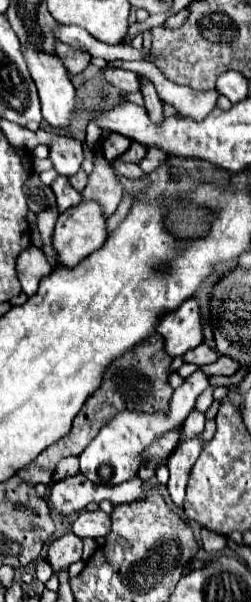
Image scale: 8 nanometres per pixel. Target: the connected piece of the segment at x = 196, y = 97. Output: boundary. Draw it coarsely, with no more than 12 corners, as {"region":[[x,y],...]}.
{"region":[[113,62],[151,78],[159,98],[178,114],[203,120],[217,90],[175,86],[155,64]]}

